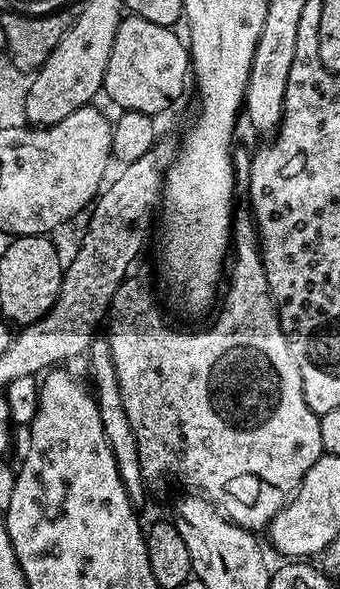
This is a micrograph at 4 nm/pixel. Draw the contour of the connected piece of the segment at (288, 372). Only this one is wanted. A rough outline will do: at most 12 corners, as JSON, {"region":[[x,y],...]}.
{"region":[[253,217],[218,314],[127,275],[104,336],[142,476],[265,530],[324,455]]}

